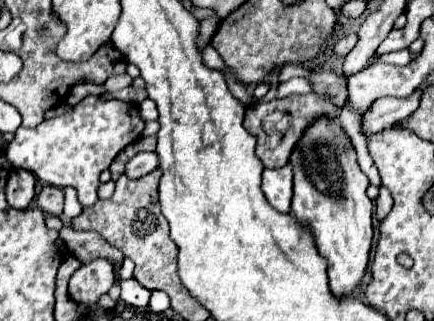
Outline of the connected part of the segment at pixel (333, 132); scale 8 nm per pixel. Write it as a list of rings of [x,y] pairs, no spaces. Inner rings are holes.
[[[326,116],[314,118],[296,142],[288,164],[294,170],[294,218],[308,224],[318,252],[328,260],[330,290],[334,296],[350,296],[360,284],[372,246],[372,200],[366,196],[370,186],[362,174],[356,152],[336,120]]]

